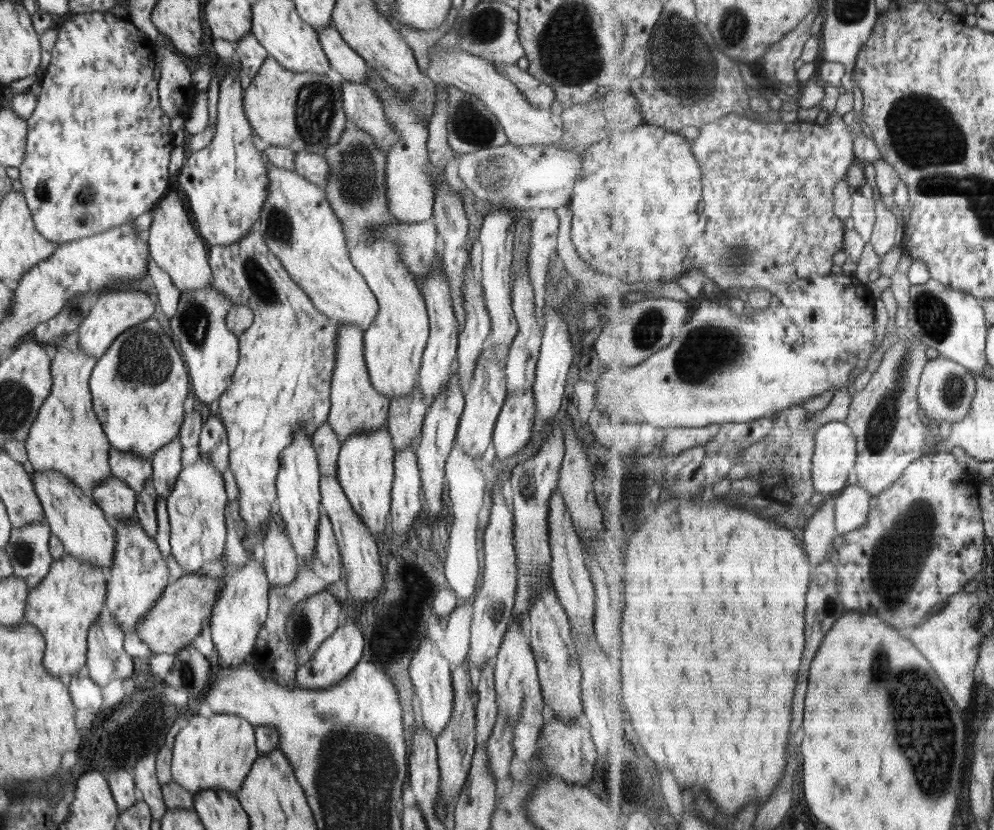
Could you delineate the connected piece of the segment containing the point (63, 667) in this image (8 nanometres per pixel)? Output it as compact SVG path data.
M64 555L52 563L48 574L34 589L29 590L24 620L34 625L44 636L44 668L48 674L60 678L63 674L77 674L87 662L87 634L105 607L107 571L96 564L84 564Z

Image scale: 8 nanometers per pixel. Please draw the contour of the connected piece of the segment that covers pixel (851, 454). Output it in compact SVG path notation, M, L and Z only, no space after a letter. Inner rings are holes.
M834 421L825 424L816 434L818 448L816 448L815 466L812 470L816 489L826 497L842 492L850 486L850 474L858 466L858 435L848 421Z

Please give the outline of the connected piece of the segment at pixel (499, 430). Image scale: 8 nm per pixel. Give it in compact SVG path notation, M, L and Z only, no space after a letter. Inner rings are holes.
M534 388L522 394L507 396L493 433L496 461L513 459L528 444L536 425L535 418Z

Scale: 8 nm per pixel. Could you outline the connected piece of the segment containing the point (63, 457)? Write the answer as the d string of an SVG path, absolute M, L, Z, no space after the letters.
M68 333L64 334L57 345L51 361L52 390L30 427L25 447L35 472L62 472L78 488L89 492L112 475L109 464L111 444L94 412L89 388L90 375L98 358L84 354L78 343L75 350L69 350L67 336Z

